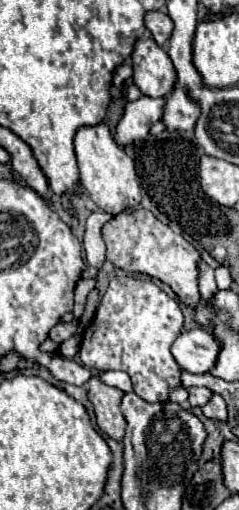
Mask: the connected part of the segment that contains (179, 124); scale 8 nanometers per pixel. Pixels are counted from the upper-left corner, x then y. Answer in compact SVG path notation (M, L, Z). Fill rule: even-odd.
M176 88L166 100L162 122L168 130L194 130L198 116L200 104L184 88Z

